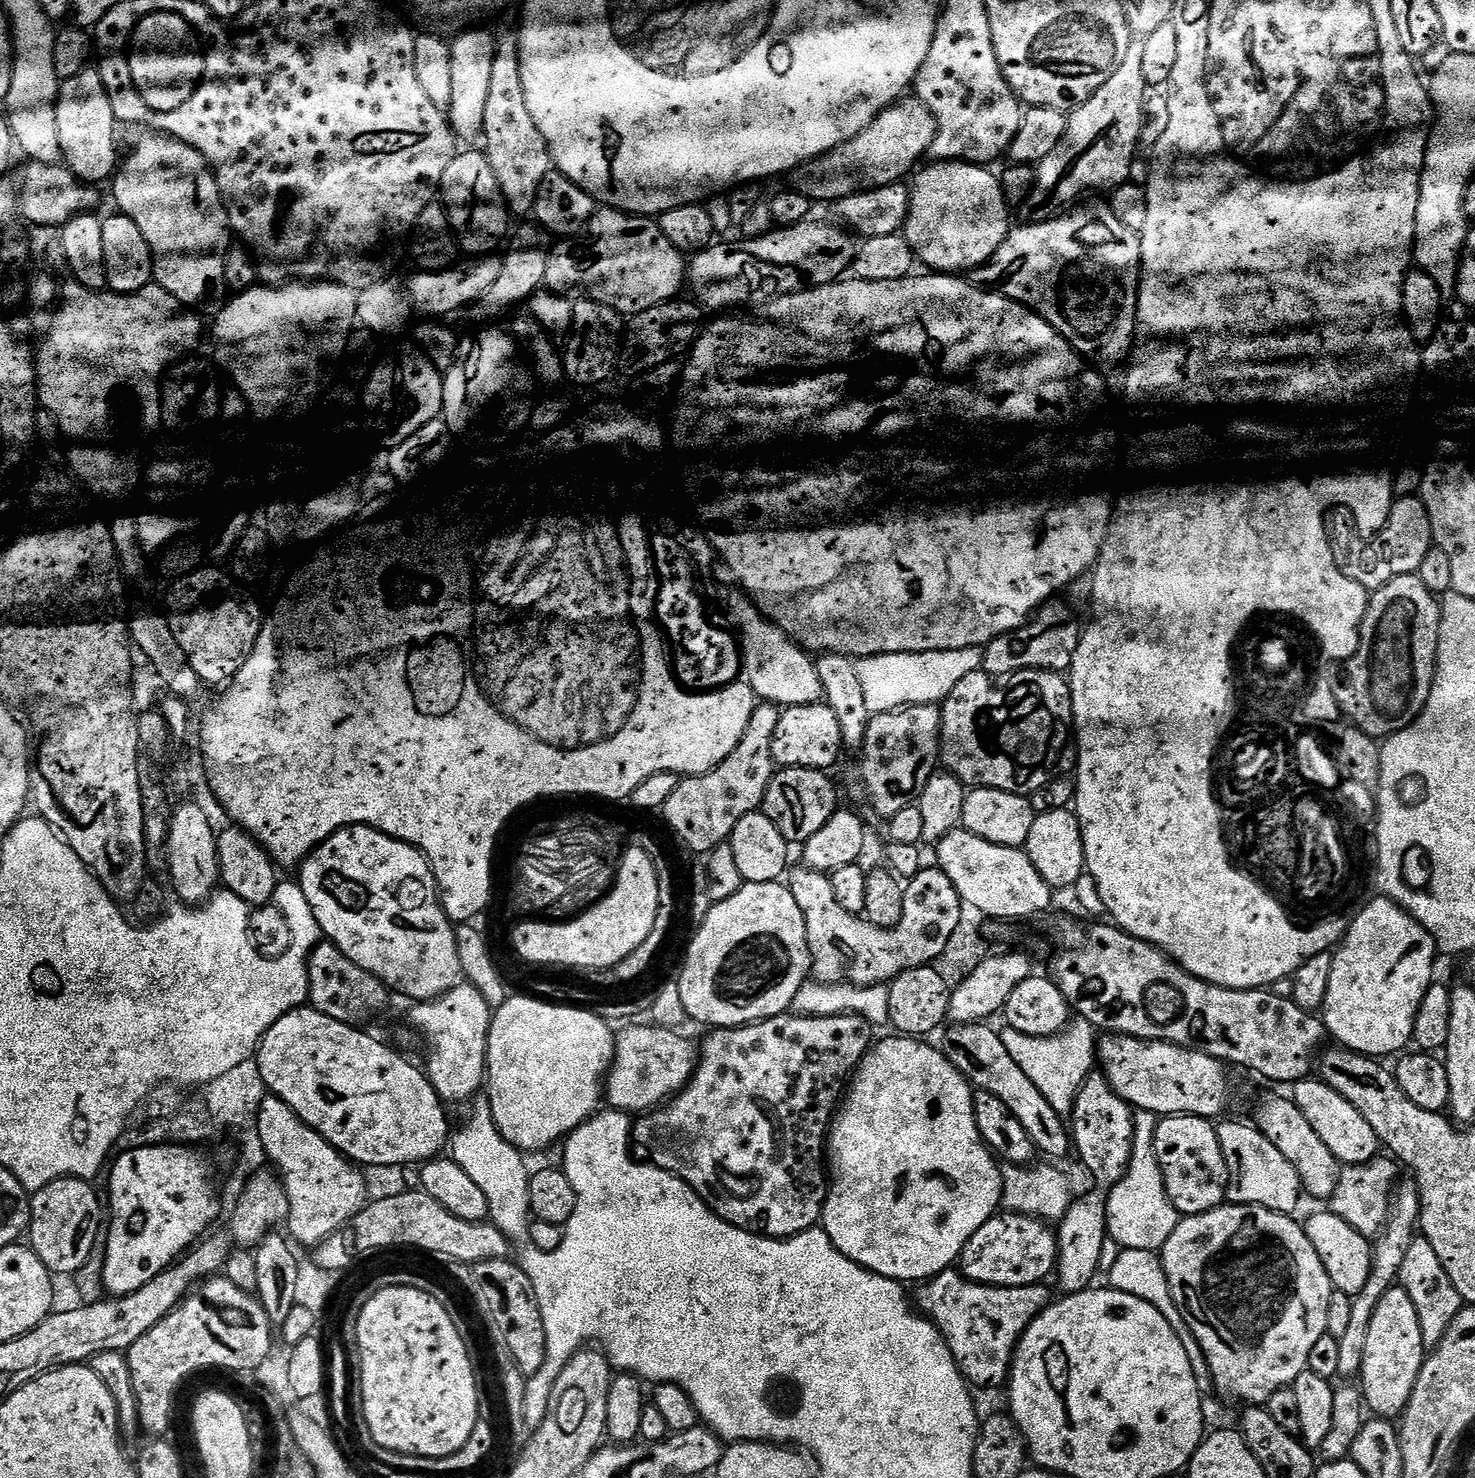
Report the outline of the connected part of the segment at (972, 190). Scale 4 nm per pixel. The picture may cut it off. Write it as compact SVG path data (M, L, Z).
M952 162L945 166L936 166L925 180L917 182L916 189L911 189L908 222L902 232L917 261L928 267L925 269L936 274L968 274L987 264L998 246L1002 246L1010 231L1010 209L1004 200L1004 189L1000 187L999 179L988 172L991 171L982 166Z

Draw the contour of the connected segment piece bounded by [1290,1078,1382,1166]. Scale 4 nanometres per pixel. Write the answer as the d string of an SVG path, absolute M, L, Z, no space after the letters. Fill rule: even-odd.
M1305 1078L1296 1081L1290 1096L1295 1100L1298 1110L1306 1114L1306 1119L1310 1121L1310 1126L1314 1126L1318 1138L1322 1138L1322 1142L1330 1146L1330 1152L1341 1165L1365 1164L1377 1159L1379 1152L1376 1151L1381 1151L1382 1145L1378 1134L1374 1134L1374 1126L1370 1126L1370 1122L1366 1122L1366 1118L1362 1118L1362 1114L1358 1114L1358 1110L1350 1106L1350 1102L1342 1098L1342 1094L1338 1094L1338 1090L1319 1078Z

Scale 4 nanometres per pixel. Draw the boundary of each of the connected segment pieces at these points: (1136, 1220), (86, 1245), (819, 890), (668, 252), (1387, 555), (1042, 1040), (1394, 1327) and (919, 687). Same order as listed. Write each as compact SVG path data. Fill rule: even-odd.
M1138 1110L1133 1115L1133 1121L1135 1137L1132 1139L1131 1162L1126 1173L1107 1191L1107 1235L1119 1247L1158 1252L1177 1228L1180 1215L1168 1200L1161 1167L1153 1153L1153 1138L1159 1117L1155 1112Z
M63 1176L61 1180L50 1182L50 1186L42 1186L42 1190L31 1193L32 1213L26 1236L32 1252L38 1254L38 1258L48 1267L49 1272L57 1277L68 1278L77 1272L89 1258L94 1238L102 1232L102 1205L96 1197L96 1191L87 1180Z
M925 866L913 880L907 881L902 922L898 922L896 928L879 928L865 920L863 915L842 910L838 898L834 898L834 886L829 877L810 867L799 867L793 867L787 873L786 883L790 894L794 894L794 902L798 902L798 910L802 910L802 918L806 918L806 942L812 955L811 975L821 984L887 985L900 972L931 965L959 926L960 895L954 890L954 882L950 882L938 866Z
M600 210L592 217L592 245L584 256L576 252L549 255L544 283L547 291L565 298L585 296L596 304L605 304L624 316L640 316L651 308L668 304L686 284L686 260L664 236L656 222Z
M1419 495L1393 499L1392 509L1387 520L1383 521L1378 538L1374 541L1372 552L1365 557L1368 567L1357 568L1354 580L1357 580L1366 589L1375 590L1386 586L1386 582L1399 576L1419 573L1422 561L1433 546L1430 514Z
M1076 1016L1069 1021L1067 1029L1054 1035L1026 1035L1022 1034L1021 1031L1005 1027L1001 1031L1001 1036L1003 1038L1003 1045L1006 1047L1007 1053L1010 1054L1010 1058L1014 1059L1014 1062L1022 1067L1022 1070L1026 1072L1026 1076L1034 1082L1034 1086L1037 1086L1038 1090L1042 1092L1042 1096L1054 1107L1055 1112L1065 1120L1069 1119L1073 1110L1074 1100L1085 1081L1093 1073L1096 1064L1098 1032L1093 1024L1088 1019L1082 1019Z
M1394 1286L1382 1294L1382 1302L1370 1318L1370 1334L1366 1334L1366 1352L1358 1375L1358 1387L1363 1393L1367 1411L1376 1418L1396 1418L1408 1405L1418 1374L1424 1365L1426 1349L1422 1326L1418 1326L1418 1310L1410 1302L1410 1294Z
M984 648L866 656L857 659L855 665L869 713L894 712L910 704L939 705L950 694L950 690L954 690L954 686L966 678L966 674L983 669Z

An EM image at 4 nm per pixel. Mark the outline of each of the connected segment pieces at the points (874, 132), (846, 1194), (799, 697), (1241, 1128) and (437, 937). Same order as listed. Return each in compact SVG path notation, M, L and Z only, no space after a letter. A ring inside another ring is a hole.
M900 107L888 108L854 141L856 168L874 184L872 186L891 186L901 183L905 179L903 176L923 156L929 155L936 137L936 121L929 112L917 110L915 107L914 109Z
M903 1034L891 1035L885 1040L877 1039L864 1053L830 1125L830 1183L820 1224L838 1251L856 1264L891 1280L927 1282L940 1272L949 1271L959 1261L960 1251L966 1246L968 1239L982 1230L991 1216L997 1215L1003 1198L1003 1174L997 1157L980 1136L974 1118L974 1089L968 1079L931 1043Z
M735 591L734 596L735 605L729 619L745 629L748 674L755 685L754 694L757 698L784 708L821 703L825 697L816 669L816 660L800 645L785 636L775 624L765 620L743 591Z
M1224 1118L1216 1124L1218 1142L1222 1146L1222 1158L1226 1158L1228 1167L1228 1194L1226 1197L1229 1204L1253 1204L1269 1208L1275 1212L1285 1214L1295 1213L1296 1203L1302 1197L1298 1170L1251 1123L1239 1124L1236 1120Z
M355 824L353 828L339 828L333 836L326 838L315 848L307 858L299 865L298 883L302 894L306 894L306 902L310 902L310 910L314 910L314 918L318 918L318 926L321 933L331 942L354 966L362 966L366 974L374 974L393 993L405 996L408 1002L419 1002L421 1000L433 1000L456 987L461 983L462 973L458 958L458 946L456 945L456 928L453 921L449 920L444 913L444 905L441 904L436 886L436 877L432 875L432 868L428 865L428 859L416 848L409 844L403 844L401 840L395 840L377 828L367 828L365 824Z

